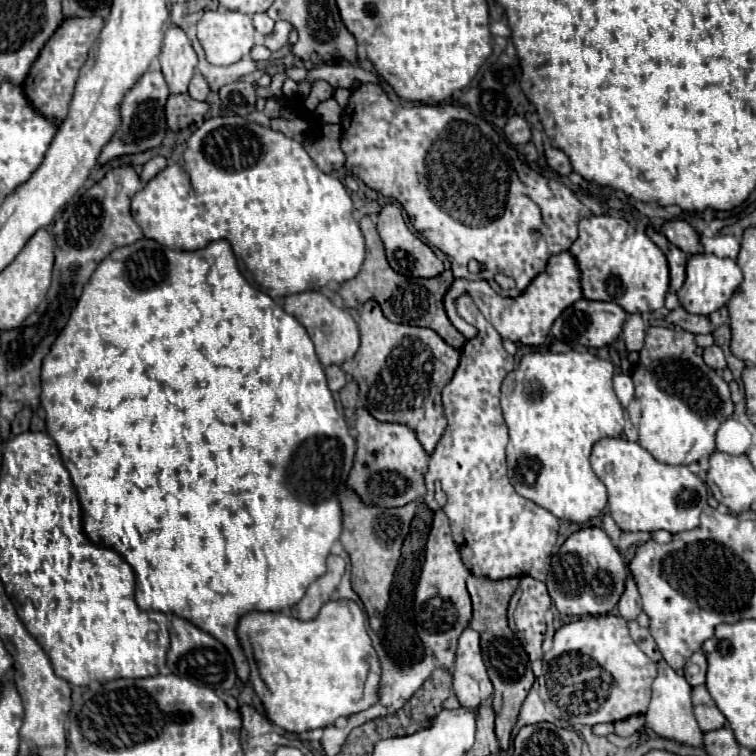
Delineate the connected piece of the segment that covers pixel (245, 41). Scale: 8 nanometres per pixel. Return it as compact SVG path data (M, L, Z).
M229 9L207 11L197 23L197 39L209 63L233 65L255 45L253 17Z

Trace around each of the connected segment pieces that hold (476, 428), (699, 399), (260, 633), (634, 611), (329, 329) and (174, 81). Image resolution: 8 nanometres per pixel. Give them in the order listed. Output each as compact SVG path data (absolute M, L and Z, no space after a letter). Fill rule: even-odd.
M463 295L457 299L457 313L461 317L467 317L469 323L479 329L479 333L477 337L469 339L463 345L459 367L453 379L443 387L443 415L447 419L447 427L435 451L429 457L429 469L425 473L425 485L427 485L425 503L433 511L437 509L437 501L433 495L435 495L435 481L439 481L447 495L447 503L443 505L443 511L451 521L453 539L461 551L461 559L465 567L473 575L487 577L487 579L509 579L509 577L531 575L533 579L545 581L545 575L547 575L545 567L557 543L559 521L549 511L537 507L533 501L523 499L521 495L515 493L513 485L509 483L507 463L505 463L505 447L509 443L509 435L507 435L505 419L499 407L499 393L501 393L501 383L505 375L515 369L515 359L503 349L501 335L479 313L479 309L475 307L469 295Z
M647 327L645 347L639 351L639 363L631 373L635 397L627 407L627 415L639 431L639 445L659 463L691 465L703 457L711 457L717 427L733 415L729 385L715 369L707 367L695 349L695 335L689 331ZM717 403L719 415L713 415L717 413Z
M349 599L329 601L321 607L313 621L297 621L283 613L261 613L251 611L241 617L237 627L241 645L251 651L251 683L255 693L265 705L267 717L277 727L289 733L303 733L333 725L339 717L349 717L369 709L377 699L365 695L365 683L369 681L369 663L373 663L375 649L365 629L365 615L361 607Z
M631 577L627 579L627 587L625 587L625 593L623 593L617 609L625 621L635 621L637 615L641 613L641 597L639 597L639 591Z
M305 291L305 293L289 295L285 299L283 309L289 315L293 315L307 329L307 333L315 345L315 353L317 353L323 367L333 365L333 363L341 365L341 363L353 359L355 351L359 349L359 329L357 329L357 323L353 321L353 317L345 309L333 305L327 297L323 297L317 291Z
M179 27L167 29L159 61L169 91L173 95L187 93L189 81L197 67L197 55L191 47L191 41Z

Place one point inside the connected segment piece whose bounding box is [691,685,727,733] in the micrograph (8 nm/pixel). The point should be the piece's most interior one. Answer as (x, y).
(709, 718)

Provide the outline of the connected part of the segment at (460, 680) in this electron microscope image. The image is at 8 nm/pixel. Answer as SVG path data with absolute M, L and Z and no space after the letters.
M467 627L459 637L453 689L459 697L459 703L469 709L475 709L483 699L493 695L493 685L481 655L479 633L471 627Z

